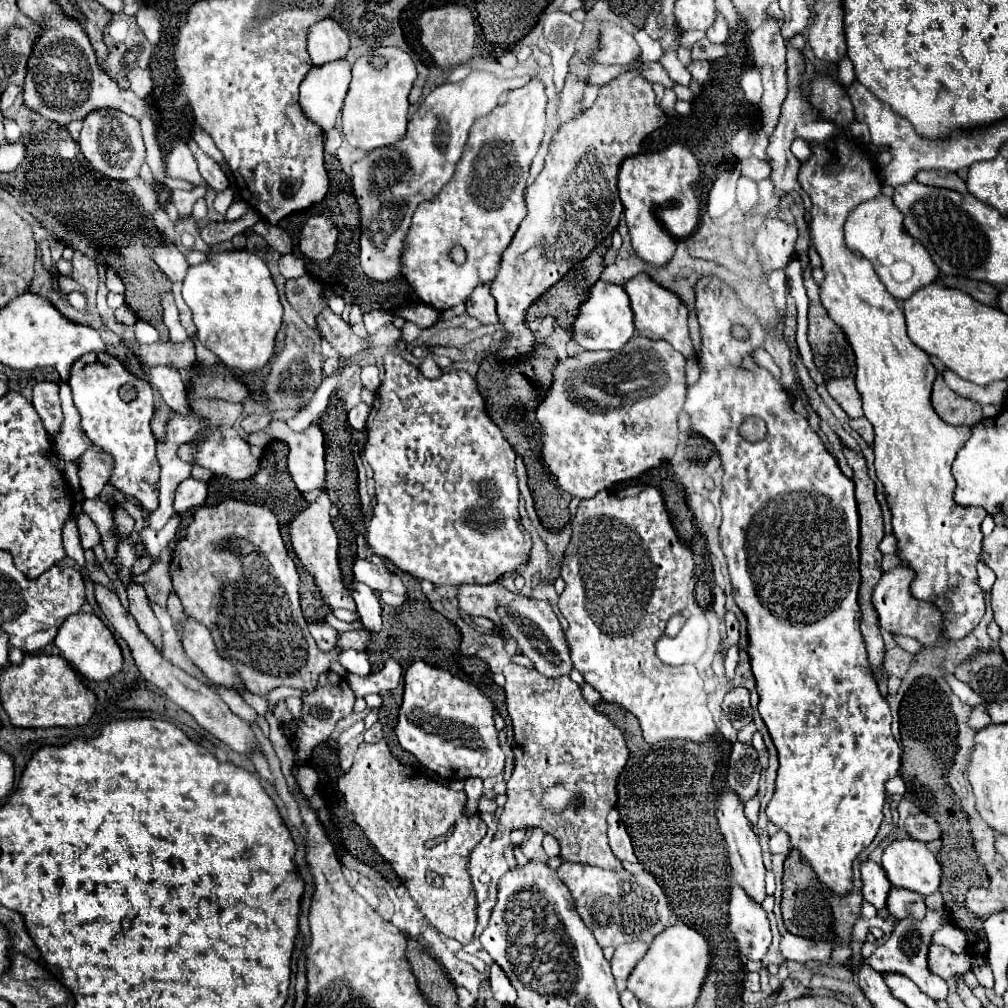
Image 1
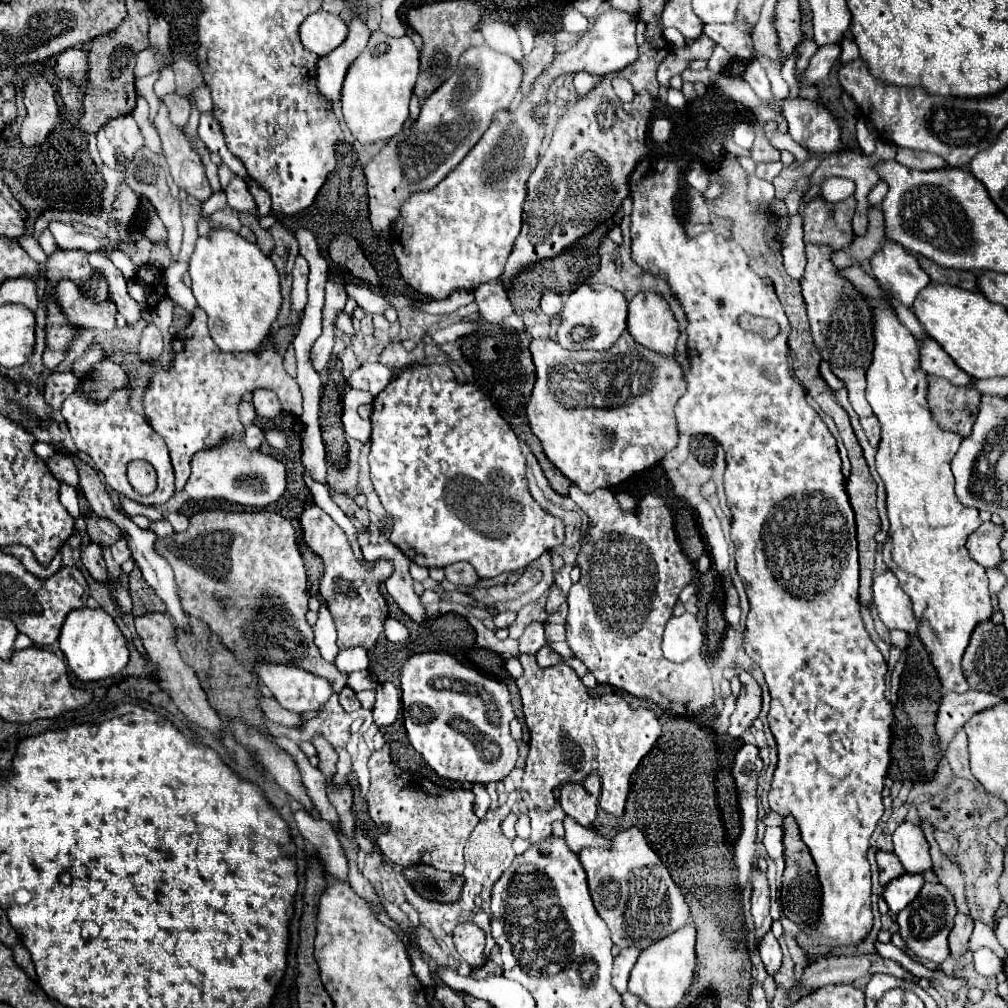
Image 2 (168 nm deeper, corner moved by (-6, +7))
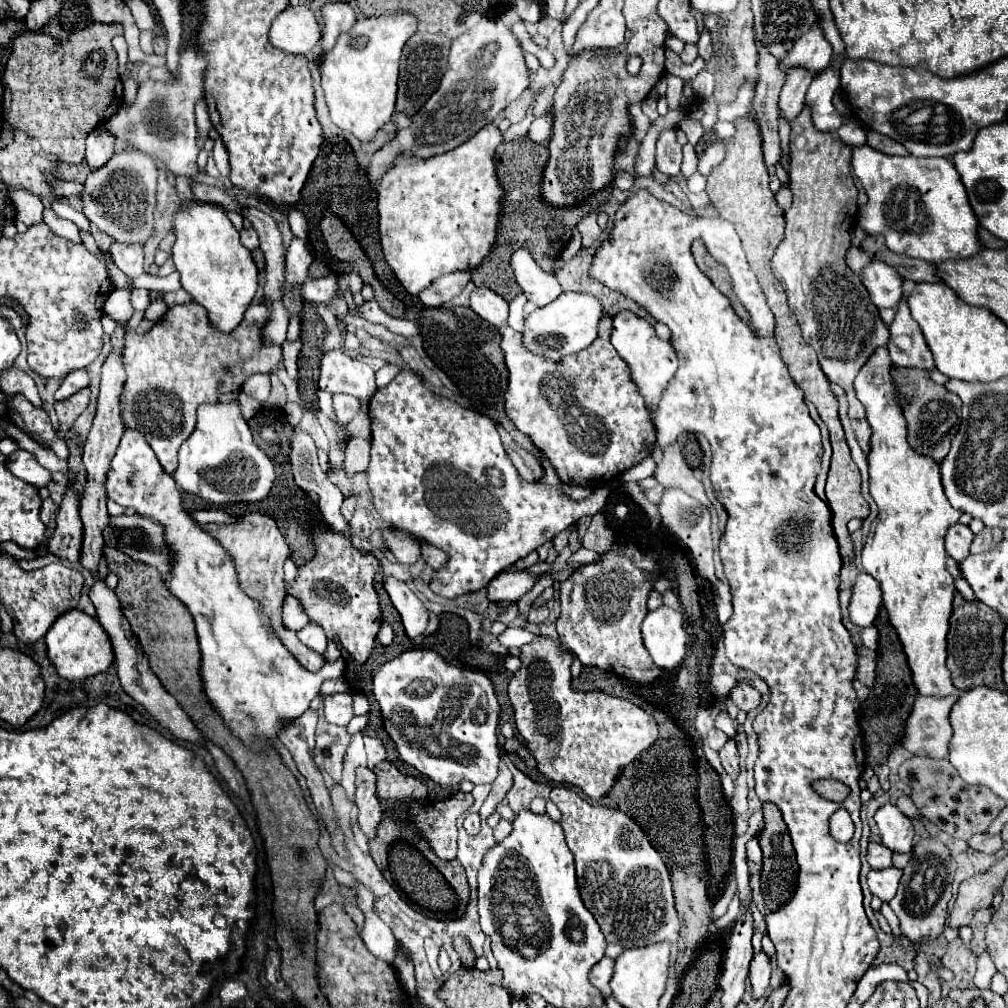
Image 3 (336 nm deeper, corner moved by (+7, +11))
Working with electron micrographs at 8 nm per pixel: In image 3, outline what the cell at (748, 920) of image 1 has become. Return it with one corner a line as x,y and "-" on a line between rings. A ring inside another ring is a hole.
759,951
749,967
749,981
753,985
753,995
761,997
769,987
769,975
771,975
771,963
769,955
765,951

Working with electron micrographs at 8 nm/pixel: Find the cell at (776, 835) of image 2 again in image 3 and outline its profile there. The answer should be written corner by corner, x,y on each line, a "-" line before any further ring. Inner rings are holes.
753,837
749,843
747,843
747,859
761,865
761,849
759,849
759,839

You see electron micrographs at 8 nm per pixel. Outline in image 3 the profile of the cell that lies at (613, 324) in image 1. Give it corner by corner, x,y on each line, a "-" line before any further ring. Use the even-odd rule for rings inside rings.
565,291
553,303
545,305
543,309
533,311
525,319
523,343
533,353
545,355
549,359
561,359
565,355
571,355
571,353
577,353
581,349
587,349
595,341
597,329
599,329
599,321
601,321
603,315
605,315
603,305
593,295

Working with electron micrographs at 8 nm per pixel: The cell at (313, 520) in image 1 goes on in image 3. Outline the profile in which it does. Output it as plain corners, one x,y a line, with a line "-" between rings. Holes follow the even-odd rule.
317,523
310,532
317,553
299,569
295,583
287,585
287,593
301,601
309,619
325,629
327,638
339,640
335,643
343,647
357,663
365,663
381,625
379,599
373,587
373,579
381,563
373,553
355,549
343,533
328,526

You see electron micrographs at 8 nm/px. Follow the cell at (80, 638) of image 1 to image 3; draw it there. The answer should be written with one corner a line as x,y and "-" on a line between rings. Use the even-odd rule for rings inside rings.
71,609
65,615
57,617
57,623
53,623
53,627
45,635
45,645
47,645
47,655
53,661
59,677
67,681
79,681
103,673
115,661
111,641
105,629
97,623
95,617
79,609

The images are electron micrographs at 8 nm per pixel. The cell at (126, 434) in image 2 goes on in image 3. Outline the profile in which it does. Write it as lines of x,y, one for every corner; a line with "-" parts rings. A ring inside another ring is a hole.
137,429
123,431
107,473
105,489
107,497
115,503
131,507
139,515
147,515
169,529
165,535
175,555
167,587
179,601
185,603
195,619
203,655
201,677
207,699
217,707
231,731
245,743
253,743
253,739
273,743
271,739
277,735
279,721
299,717
319,695
323,681
343,677
345,659
339,657
329,661
319,671
312,673
283,647
283,643
271,631
269,619
257,601
241,591
229,555
191,519
189,513
183,511
175,479
163,471
153,449

